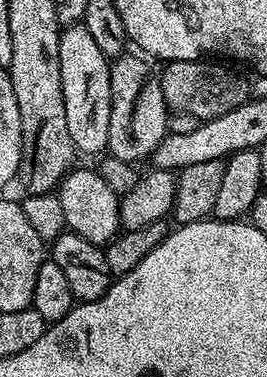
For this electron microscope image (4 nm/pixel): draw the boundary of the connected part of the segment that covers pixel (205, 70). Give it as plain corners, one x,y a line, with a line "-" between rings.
182,60
181,62
170,62
163,67
164,71
158,74
162,96
166,100
169,111
180,114
189,114
192,120
207,120
226,116
226,112
234,112
247,102
250,97
248,82
240,74
227,70
224,66
215,66
215,61

